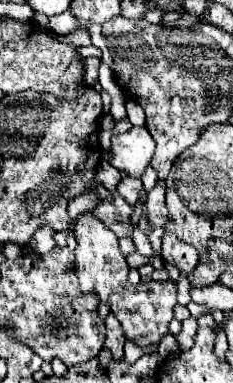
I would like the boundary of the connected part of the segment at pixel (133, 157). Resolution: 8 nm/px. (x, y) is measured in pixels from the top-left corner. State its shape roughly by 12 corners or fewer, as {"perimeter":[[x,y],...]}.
{"perimeter":[[145,127],[111,137],[111,165],[139,177],[155,143]]}

